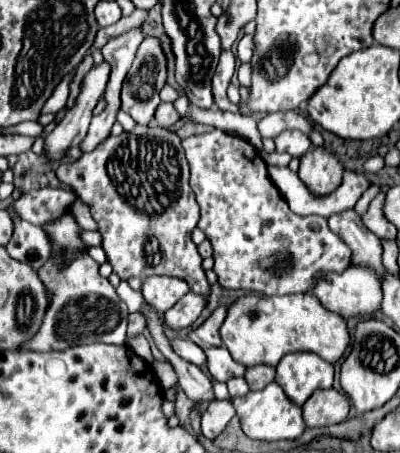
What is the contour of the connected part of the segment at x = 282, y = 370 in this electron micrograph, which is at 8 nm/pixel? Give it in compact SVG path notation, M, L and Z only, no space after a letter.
M287 353L275 369L275 383L297 405L303 405L315 389L329 389L333 385L333 365L313 353Z

